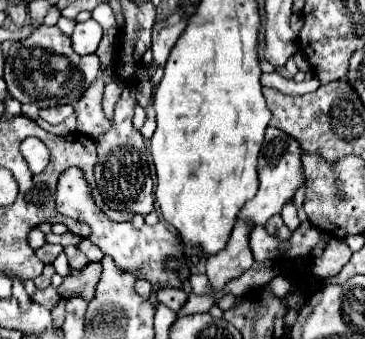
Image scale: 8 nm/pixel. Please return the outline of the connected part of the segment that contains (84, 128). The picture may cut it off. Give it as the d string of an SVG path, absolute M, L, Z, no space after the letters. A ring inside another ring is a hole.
M98 77L82 95L78 103L74 103L74 111L78 115L78 131L88 135L88 137L98 137L104 133L104 129L112 127L112 121L104 117L102 113L102 93L104 93L104 83Z

